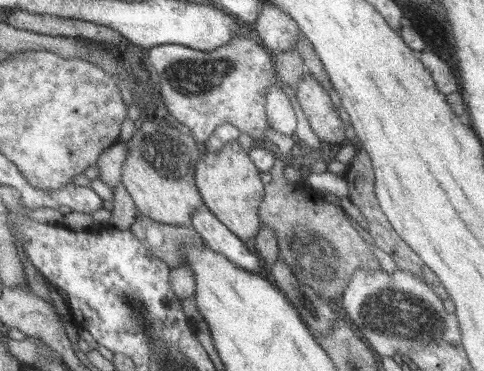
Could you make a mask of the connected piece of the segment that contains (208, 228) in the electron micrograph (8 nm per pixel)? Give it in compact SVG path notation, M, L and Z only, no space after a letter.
M208 207L192 212L191 217L191 224L204 239L205 246L226 256L230 262L248 272L254 272L254 274L260 272L256 253L249 250L245 242L240 240L221 220L218 220Z

